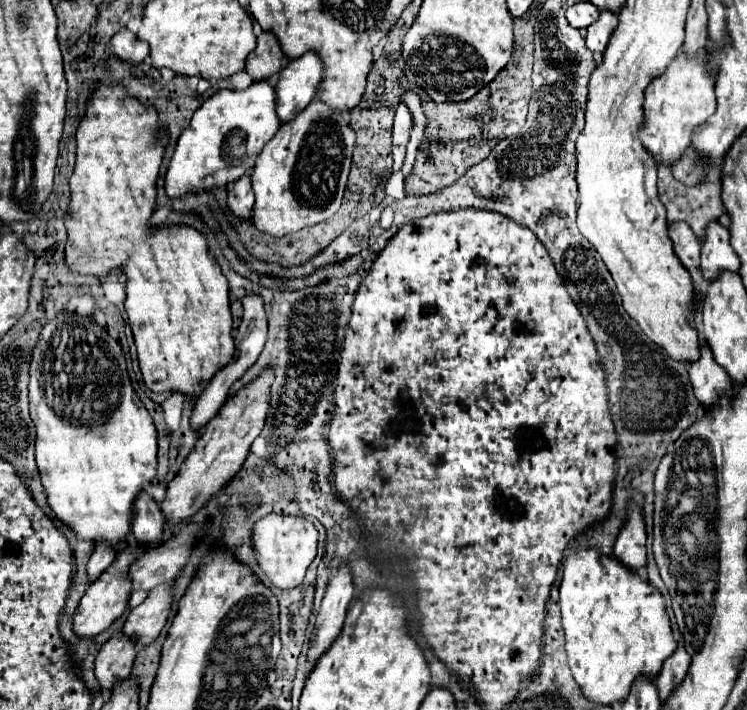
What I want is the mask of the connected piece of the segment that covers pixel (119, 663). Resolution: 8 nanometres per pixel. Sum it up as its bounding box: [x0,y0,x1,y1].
[94,633,136,693]

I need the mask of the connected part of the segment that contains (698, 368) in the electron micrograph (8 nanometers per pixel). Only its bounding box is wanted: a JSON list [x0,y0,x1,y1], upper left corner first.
[688,341,730,405]

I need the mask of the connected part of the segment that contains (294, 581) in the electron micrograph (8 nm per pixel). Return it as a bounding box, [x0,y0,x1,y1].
[254,513,318,589]

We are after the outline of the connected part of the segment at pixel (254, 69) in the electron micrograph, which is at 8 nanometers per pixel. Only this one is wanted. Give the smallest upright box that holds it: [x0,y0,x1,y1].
[246,31,282,81]

